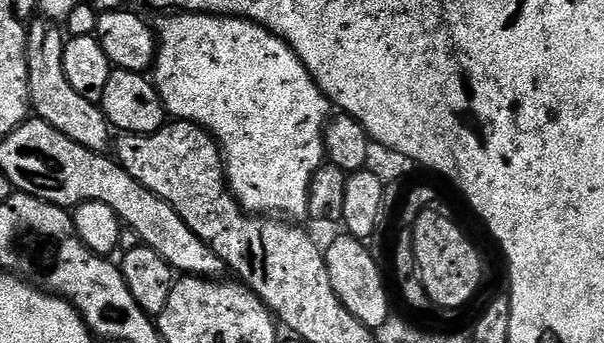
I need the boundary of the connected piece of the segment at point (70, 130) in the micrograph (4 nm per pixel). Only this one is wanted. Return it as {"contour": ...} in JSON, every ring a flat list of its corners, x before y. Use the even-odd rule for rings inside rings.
{"contour":[[38,16,29,23,26,31,26,63,28,64,28,96,33,117,40,122,47,122,56,132,76,140,89,150,106,152,112,146,112,127,104,116,101,105,84,100,64,73,64,48,67,39,64,30,57,21],[111,134,111,138,110,138]]}

